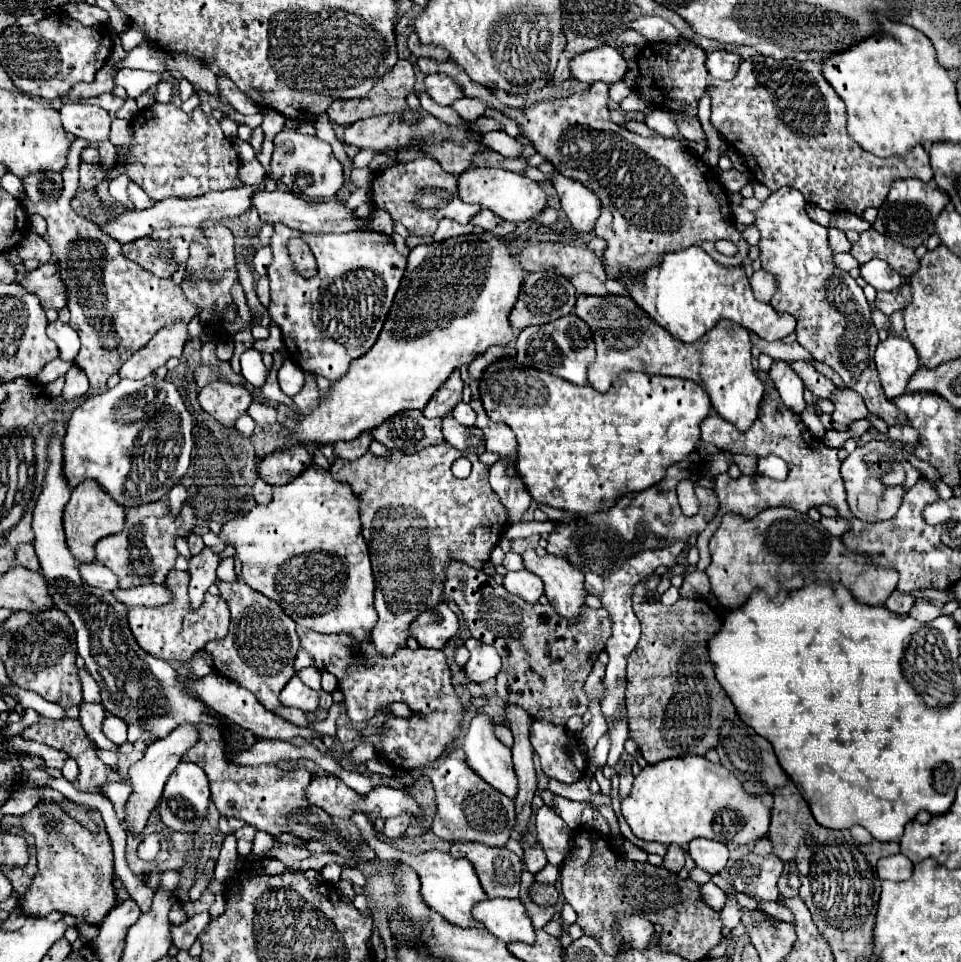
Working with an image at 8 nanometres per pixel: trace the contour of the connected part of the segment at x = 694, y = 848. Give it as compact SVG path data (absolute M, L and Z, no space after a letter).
M696 838L688 846L688 854L708 874L720 872L728 862L728 848L722 842L714 842L708 838Z

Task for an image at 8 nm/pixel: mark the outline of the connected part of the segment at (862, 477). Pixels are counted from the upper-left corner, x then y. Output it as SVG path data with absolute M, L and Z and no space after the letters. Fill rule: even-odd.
M872 440L868 442L866 446L860 446L856 448L852 454L848 454L848 458L842 462L842 478L844 478L844 484L846 484L846 492L848 492L848 504L850 504L850 510L856 518L860 520L866 520L866 522L880 522L880 520L888 520L892 518L900 504L902 504L902 498L904 498L904 492L908 488L912 488L912 484L916 484L916 480L920 478L920 472L908 464L898 452L896 452L896 464L902 464L904 472L906 472L906 480L904 484L900 486L886 486L882 484L882 474L886 474L890 470L890 462L874 462L874 464L866 464L864 462L864 456L868 452L884 452L884 454L890 454L890 452L896 452L892 446L888 446L886 442L880 442L880 440Z

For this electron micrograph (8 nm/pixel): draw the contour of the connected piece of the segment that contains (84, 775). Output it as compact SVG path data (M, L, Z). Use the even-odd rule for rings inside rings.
M42 718L38 724L28 726L28 728L22 732L22 736L28 738L28 740L36 740L36 742L42 742L42 744L48 744L48 746L52 746L52 748L58 748L58 750L68 752L70 758L74 758L74 760L78 762L78 768L80 768L78 780L74 782L74 786L76 786L80 792L98 792L96 788L102 786L104 782L122 780L110 766L106 766L106 764L98 758L98 752L96 752L96 748L90 744L88 734L84 732L80 720L72 720L72 718L48 720L48 718Z

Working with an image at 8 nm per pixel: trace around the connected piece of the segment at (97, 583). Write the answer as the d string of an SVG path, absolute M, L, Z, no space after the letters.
M78 562L78 572L84 584L102 588L102 590L116 590L118 580L116 574L112 574L108 568L104 568L98 562Z

